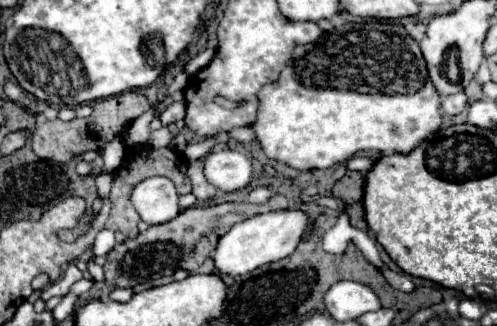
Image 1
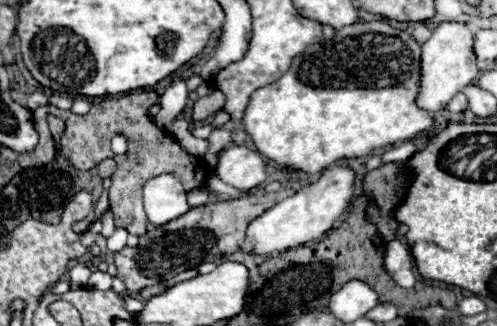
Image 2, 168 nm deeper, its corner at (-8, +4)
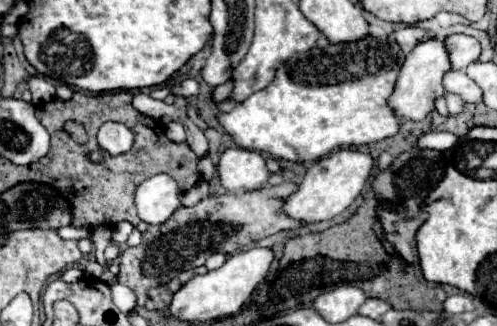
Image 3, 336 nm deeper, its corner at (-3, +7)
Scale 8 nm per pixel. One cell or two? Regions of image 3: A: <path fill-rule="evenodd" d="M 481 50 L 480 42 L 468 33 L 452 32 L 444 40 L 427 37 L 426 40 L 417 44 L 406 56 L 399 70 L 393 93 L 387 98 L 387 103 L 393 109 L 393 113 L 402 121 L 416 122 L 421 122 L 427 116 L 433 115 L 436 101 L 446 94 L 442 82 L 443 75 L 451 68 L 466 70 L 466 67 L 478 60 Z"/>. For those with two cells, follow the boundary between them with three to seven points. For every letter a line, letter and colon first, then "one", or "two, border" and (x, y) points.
A: two, border (444, 40), (444, 48), (451, 67)

